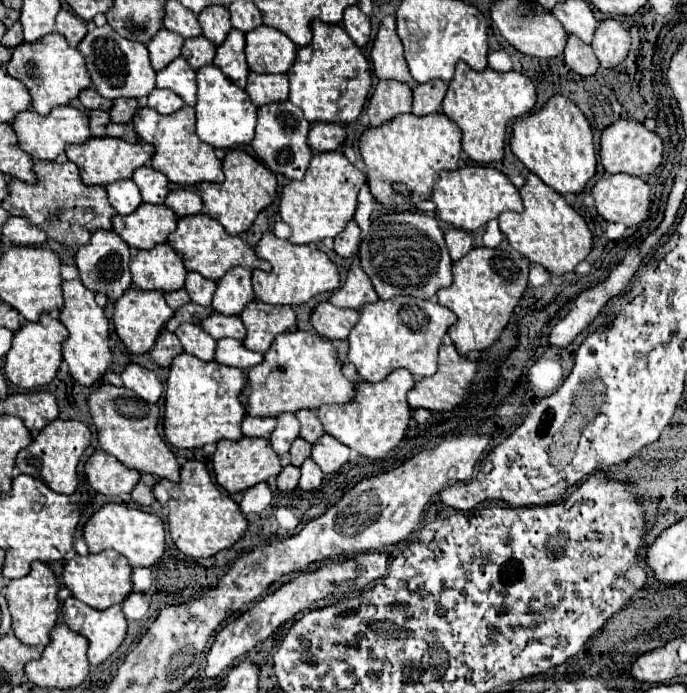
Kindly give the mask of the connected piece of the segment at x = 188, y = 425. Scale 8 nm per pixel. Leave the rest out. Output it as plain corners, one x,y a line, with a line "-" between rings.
189,353
173,359
167,391
165,391
165,437
173,447
199,449
207,443
221,439
241,439
241,421
245,407
241,403
241,391
247,387
247,373
221,363
207,363

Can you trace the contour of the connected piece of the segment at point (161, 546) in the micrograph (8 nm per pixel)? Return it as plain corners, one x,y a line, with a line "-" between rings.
109,503
99,509
83,529
85,543
89,545
91,553
101,553
105,549
115,549
127,557
133,567
153,567
165,553
165,527
163,519
151,515
147,511

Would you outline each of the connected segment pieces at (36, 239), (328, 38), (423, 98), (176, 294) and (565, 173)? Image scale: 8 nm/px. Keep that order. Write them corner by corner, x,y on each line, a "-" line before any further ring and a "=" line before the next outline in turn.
11,217
3,225
3,237
7,237
15,245
41,245
47,241
47,233
43,229
31,225
21,217
=
313,21
313,41
297,51
297,59
289,69
289,101
301,107
307,121
317,123
353,123
373,85
371,63
345,33
341,25
329,25
323,21
=
441,79
417,85
413,91
413,113
419,117
439,113
445,93
447,93
447,83
=
179,289
179,291
173,291
173,293
165,293
165,301
167,301
169,307
179,309
181,305
187,305
191,299
189,299
189,295
187,295
185,289
=
561,95
551,97
549,103
535,115
515,121
511,151
531,173
535,173
545,185
553,187
559,195
581,193
597,171
591,125
579,107

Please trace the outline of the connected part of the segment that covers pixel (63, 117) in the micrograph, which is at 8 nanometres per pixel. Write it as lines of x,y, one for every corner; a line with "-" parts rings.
71,105
55,107
45,117
39,115
39,113
35,113
35,111
23,111
13,121
13,129
17,133
19,147
23,151
27,151
37,161
55,161
59,155
65,153
67,145
73,145
73,143
79,145
79,143
85,143
87,139
91,139
89,119
79,109
75,109

